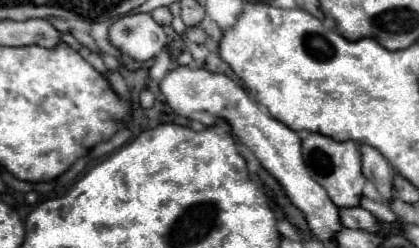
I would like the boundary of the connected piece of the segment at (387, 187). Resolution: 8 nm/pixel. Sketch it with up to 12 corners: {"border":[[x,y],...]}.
{"border":[[360,144],[362,172],[392,200],[394,170],[376,148]]}

